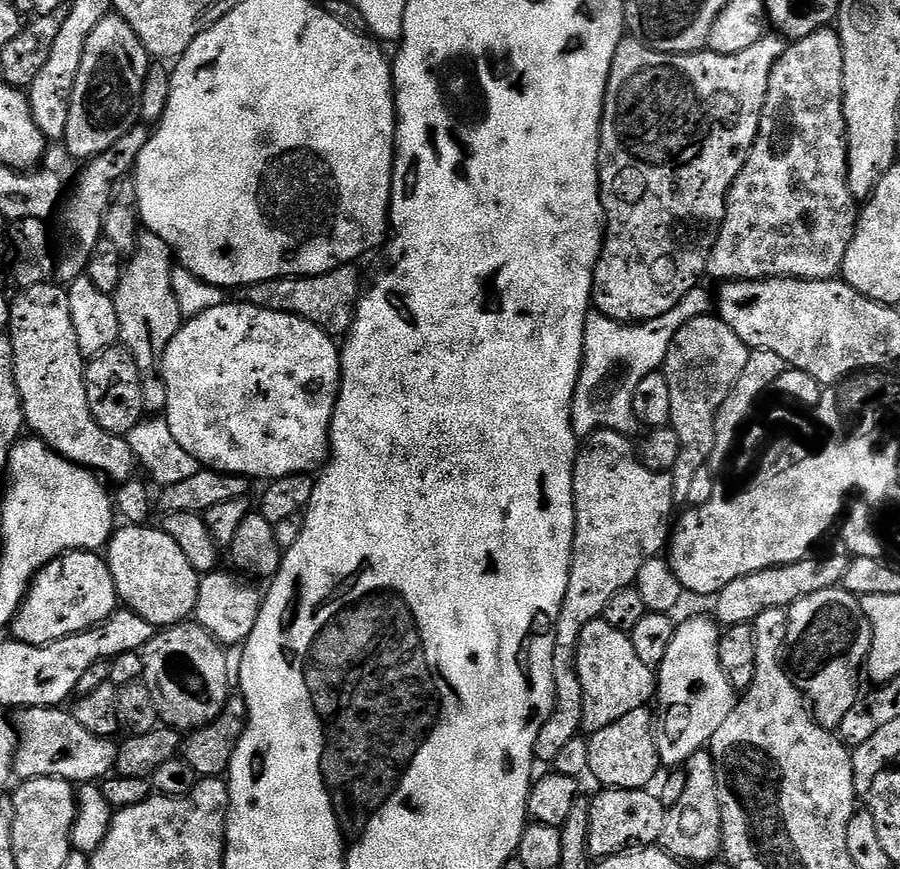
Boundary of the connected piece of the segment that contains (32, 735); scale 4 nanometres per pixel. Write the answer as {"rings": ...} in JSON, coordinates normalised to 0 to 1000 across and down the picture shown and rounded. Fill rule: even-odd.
{"rings":[[[70,814],[24,815],[17,820],[16,832],[18,869],[13,871],[13,886],[22,898],[59,893],[92,904],[114,899],[129,880],[130,857],[123,850],[100,845],[100,840],[91,840],[79,818]]]}

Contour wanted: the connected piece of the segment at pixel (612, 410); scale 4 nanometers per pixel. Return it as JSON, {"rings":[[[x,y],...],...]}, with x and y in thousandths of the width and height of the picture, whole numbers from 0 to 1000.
{"rings":[[[776,329],[767,334],[749,357],[740,357],[736,366],[718,368],[714,373],[689,373],[667,359],[654,358],[649,376],[649,415],[644,419],[644,434],[636,459],[636,494],[641,503],[652,504],[669,493],[701,498],[701,493],[708,491],[707,478],[702,475],[704,444],[737,420],[749,384],[753,384],[762,371],[788,362],[792,354],[792,337]]]}

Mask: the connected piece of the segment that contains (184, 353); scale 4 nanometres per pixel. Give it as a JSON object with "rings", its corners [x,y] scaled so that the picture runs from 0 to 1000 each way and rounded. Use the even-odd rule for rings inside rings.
{"rings":[[[250,348],[201,372],[200,379],[196,381],[182,404],[180,432],[184,440],[184,467],[181,478],[188,488],[189,499],[199,513],[209,519],[228,540],[254,543],[257,548],[274,548],[281,554],[301,555],[309,550],[318,550],[322,545],[346,544],[346,539],[354,540],[367,524],[364,496],[369,489],[373,456],[378,451],[378,400],[374,392],[364,383],[336,366],[304,357],[291,357],[287,352],[278,352],[270,348]]]}

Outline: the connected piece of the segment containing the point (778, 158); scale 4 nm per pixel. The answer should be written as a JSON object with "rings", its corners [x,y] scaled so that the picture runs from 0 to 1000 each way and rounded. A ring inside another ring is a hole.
{"rings":[[[923,31],[910,32],[908,37],[900,39],[896,44],[879,47],[879,49],[872,54],[869,67],[864,67],[860,81],[856,81],[856,94],[851,104],[851,115],[847,122],[842,154],[840,155],[839,163],[836,166],[836,171],[831,175],[831,184],[824,191],[820,205],[816,205],[813,217],[809,221],[809,236],[804,243],[804,254],[800,261],[800,268],[796,275],[796,281],[791,285],[791,291],[787,298],[786,316],[788,319],[792,318],[796,325],[808,325],[811,322],[923,322],[933,318],[933,307],[940,297],[940,288],[944,283],[944,278],[951,268],[952,252],[953,231],[950,226],[944,223],[944,219],[942,217],[942,159],[938,155],[938,72],[936,71],[936,48],[933,47],[932,36],[926,35]]]}

